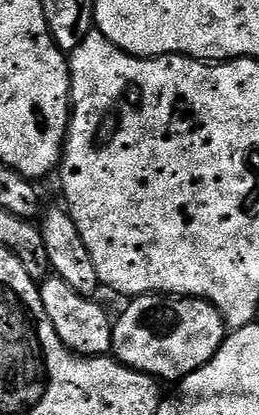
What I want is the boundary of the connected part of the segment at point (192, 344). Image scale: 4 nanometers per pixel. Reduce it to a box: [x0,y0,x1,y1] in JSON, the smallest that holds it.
[112,296,227,382]

